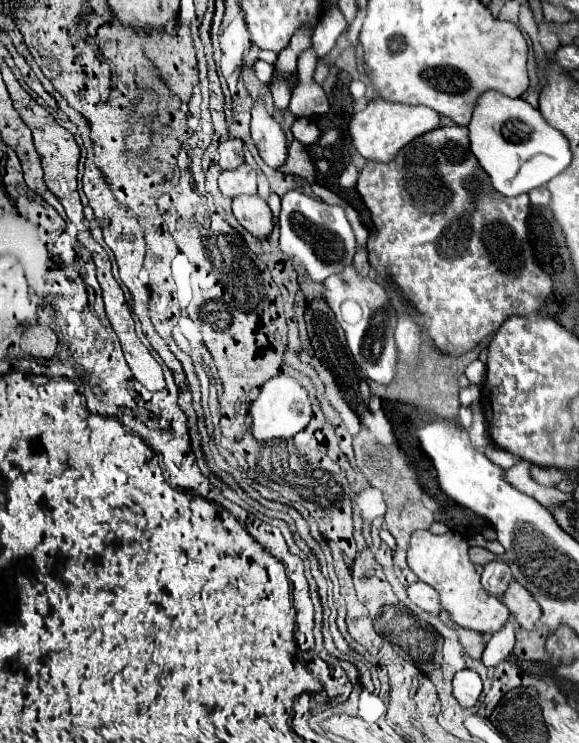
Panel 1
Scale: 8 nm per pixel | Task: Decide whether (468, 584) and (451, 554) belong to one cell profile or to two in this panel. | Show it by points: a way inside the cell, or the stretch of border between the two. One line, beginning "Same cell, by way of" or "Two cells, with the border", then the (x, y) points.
Same cell, by way of (459, 570)

